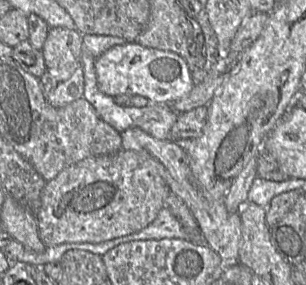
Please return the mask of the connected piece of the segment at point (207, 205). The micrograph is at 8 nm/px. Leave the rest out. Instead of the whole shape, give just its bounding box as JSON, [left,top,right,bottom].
[120,127,242,264]

